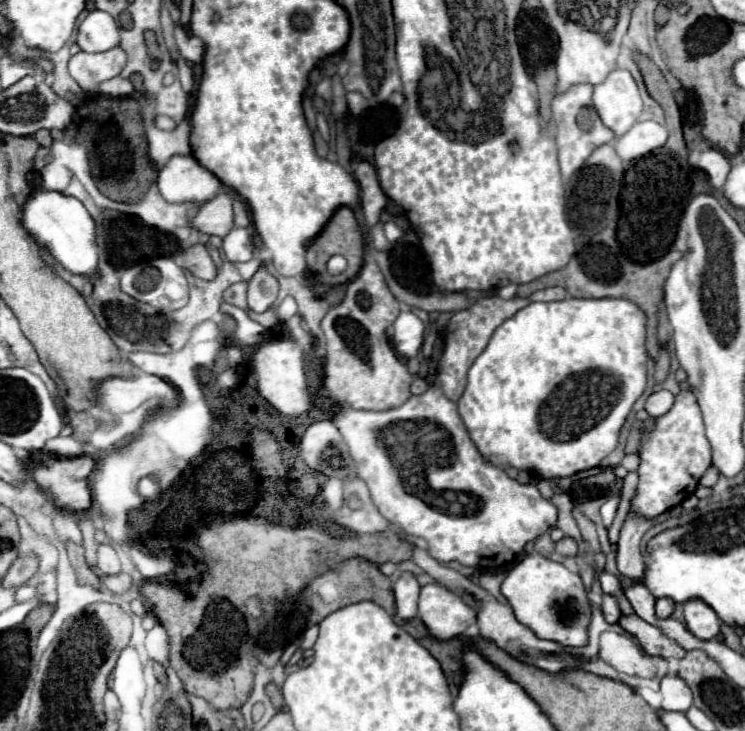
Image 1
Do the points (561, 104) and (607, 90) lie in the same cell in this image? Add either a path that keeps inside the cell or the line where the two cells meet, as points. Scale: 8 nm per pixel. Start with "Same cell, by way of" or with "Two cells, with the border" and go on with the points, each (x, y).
Two cells, with the border (593, 86), (592, 101), (594, 107), (602, 123), (614, 131), (616, 139)

